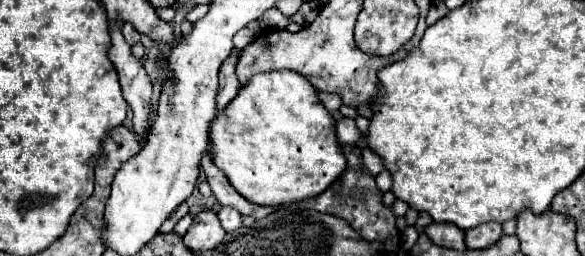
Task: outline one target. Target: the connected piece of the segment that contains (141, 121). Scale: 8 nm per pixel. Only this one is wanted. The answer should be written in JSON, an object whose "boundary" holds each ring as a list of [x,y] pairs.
{"boundary":[[[109,24],[109,36],[111,36],[111,46],[107,52],[109,60],[117,70],[123,98],[135,112],[133,130],[137,136],[145,138],[145,134],[149,132],[149,118],[151,118],[151,80],[141,60],[137,60],[131,54],[129,50],[131,46],[125,42],[119,26]]]}

